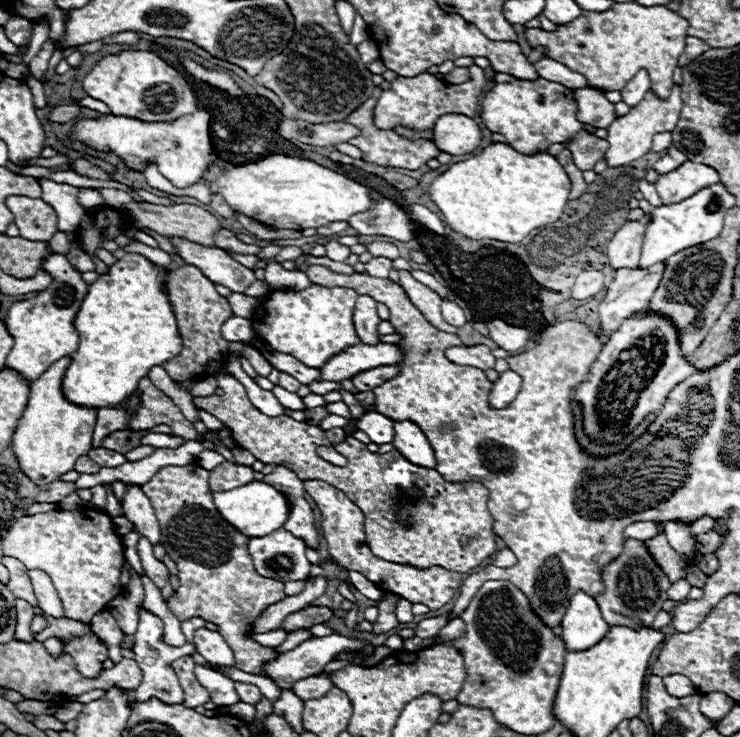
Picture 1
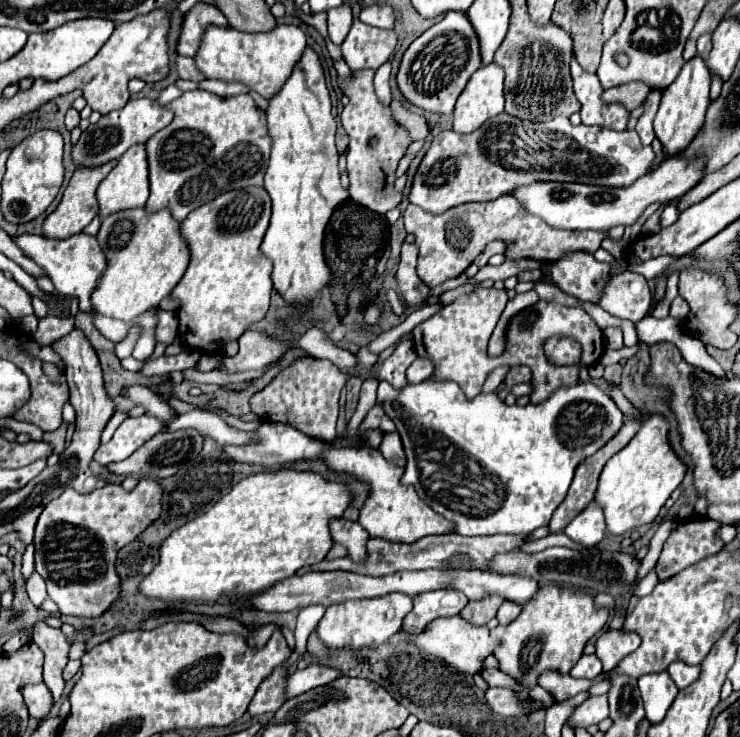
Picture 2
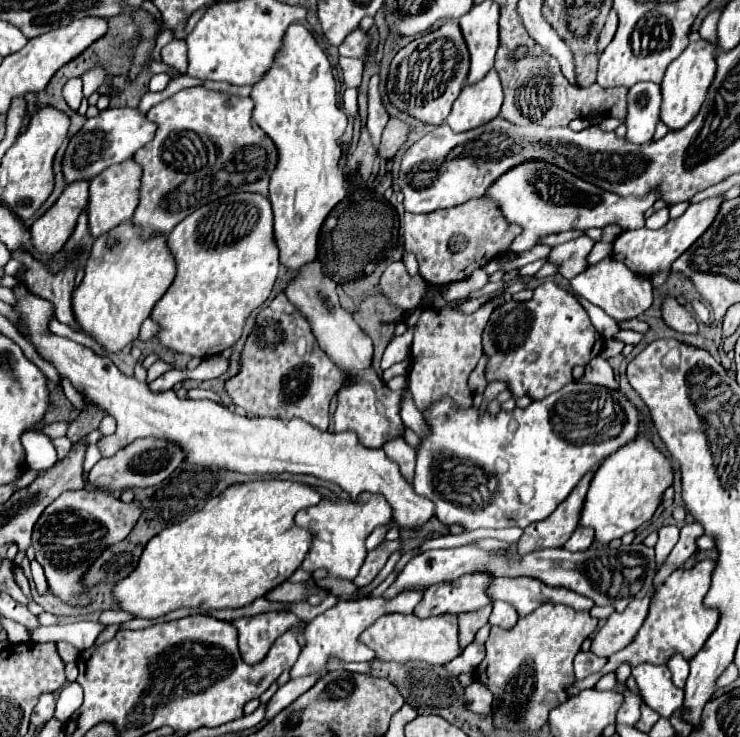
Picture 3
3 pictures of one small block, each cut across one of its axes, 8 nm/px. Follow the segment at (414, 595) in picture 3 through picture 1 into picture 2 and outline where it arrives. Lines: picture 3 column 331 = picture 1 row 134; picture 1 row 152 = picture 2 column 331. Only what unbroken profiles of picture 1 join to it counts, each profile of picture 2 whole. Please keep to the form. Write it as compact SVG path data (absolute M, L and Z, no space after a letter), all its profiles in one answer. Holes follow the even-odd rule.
M392 592L380 598L364 598L364 600L346 600L340 604L332 604L324 618L320 620L316 634L328 648L348 646L348 648L360 648L360 646L376 646L388 640L392 634L396 634L402 626L404 616L412 610L412 598L400 592Z

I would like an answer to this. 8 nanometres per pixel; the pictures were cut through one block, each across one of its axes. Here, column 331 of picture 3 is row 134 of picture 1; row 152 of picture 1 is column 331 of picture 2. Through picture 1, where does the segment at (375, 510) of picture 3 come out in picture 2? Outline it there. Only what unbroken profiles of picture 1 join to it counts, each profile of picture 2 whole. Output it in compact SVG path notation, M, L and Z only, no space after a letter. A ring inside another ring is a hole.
M332 520L330 532L336 544L342 544L348 548L348 558L352 560L364 560L366 556L366 530L360 526L360 522L350 520Z

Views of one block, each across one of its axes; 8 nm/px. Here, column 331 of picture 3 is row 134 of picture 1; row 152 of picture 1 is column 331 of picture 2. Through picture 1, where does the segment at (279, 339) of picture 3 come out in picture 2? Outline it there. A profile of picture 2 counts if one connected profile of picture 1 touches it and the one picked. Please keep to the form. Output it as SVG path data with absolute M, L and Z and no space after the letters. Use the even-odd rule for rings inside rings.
M302 358L286 368L278 378L274 378L272 384L262 392L254 394L250 406L260 420L292 424L292 428L300 430L306 436L330 442L332 438L336 438L334 428L338 418L338 400L346 380L348 376L344 376L330 360Z

